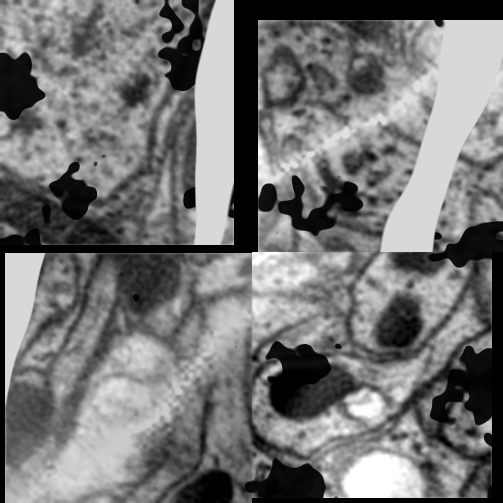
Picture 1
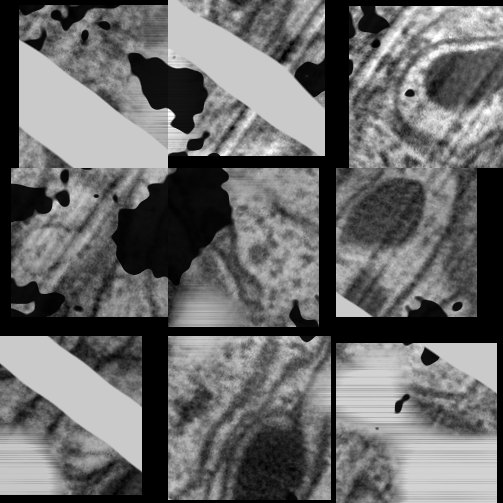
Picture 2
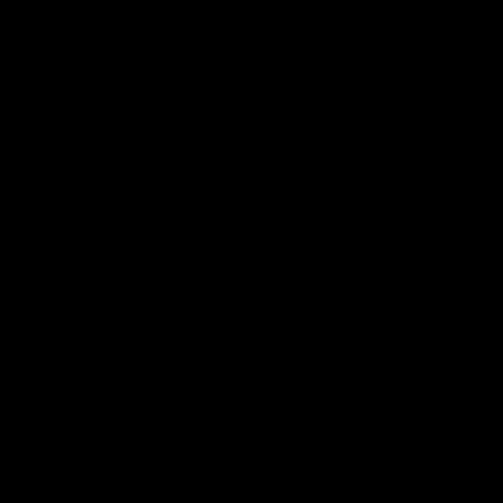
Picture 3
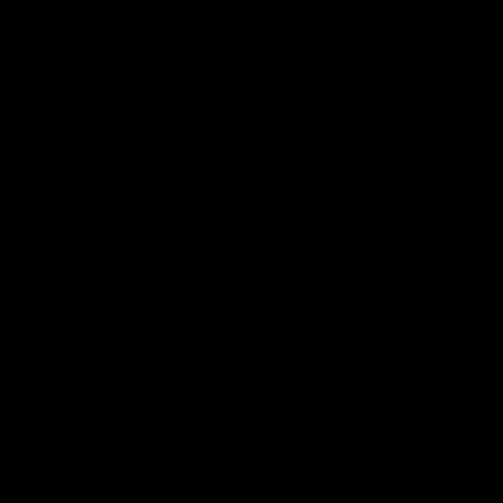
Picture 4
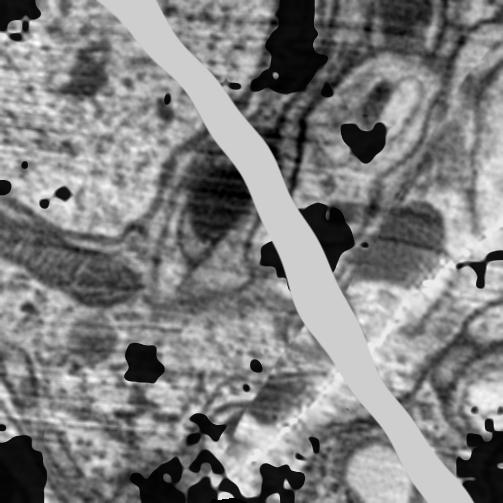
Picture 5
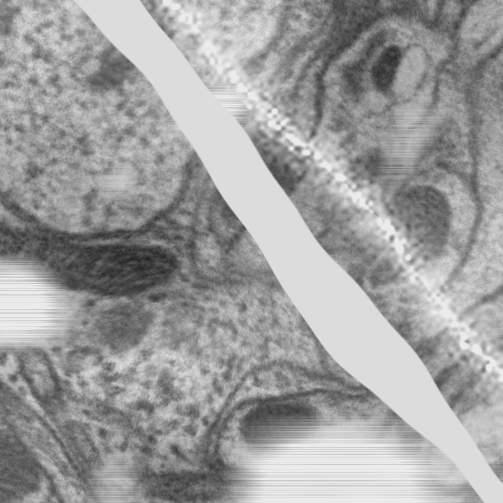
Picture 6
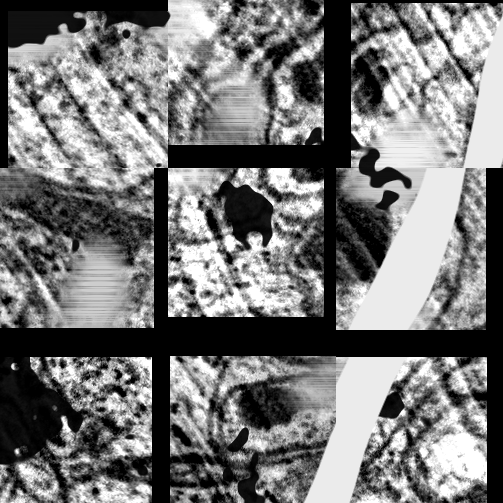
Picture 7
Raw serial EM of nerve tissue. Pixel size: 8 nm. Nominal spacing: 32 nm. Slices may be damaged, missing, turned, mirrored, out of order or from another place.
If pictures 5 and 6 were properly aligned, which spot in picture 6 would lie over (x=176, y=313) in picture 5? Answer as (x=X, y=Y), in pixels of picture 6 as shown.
(x=214, y=293)

